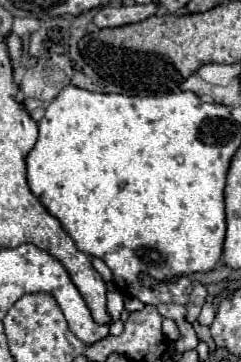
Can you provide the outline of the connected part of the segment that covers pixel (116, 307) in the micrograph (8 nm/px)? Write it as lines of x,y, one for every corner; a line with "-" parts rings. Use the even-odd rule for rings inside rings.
111,291
111,293
107,295
107,311
109,311
109,315
113,317
113,321
119,319
119,315
121,315
121,311
123,311
123,297
121,297
117,291

